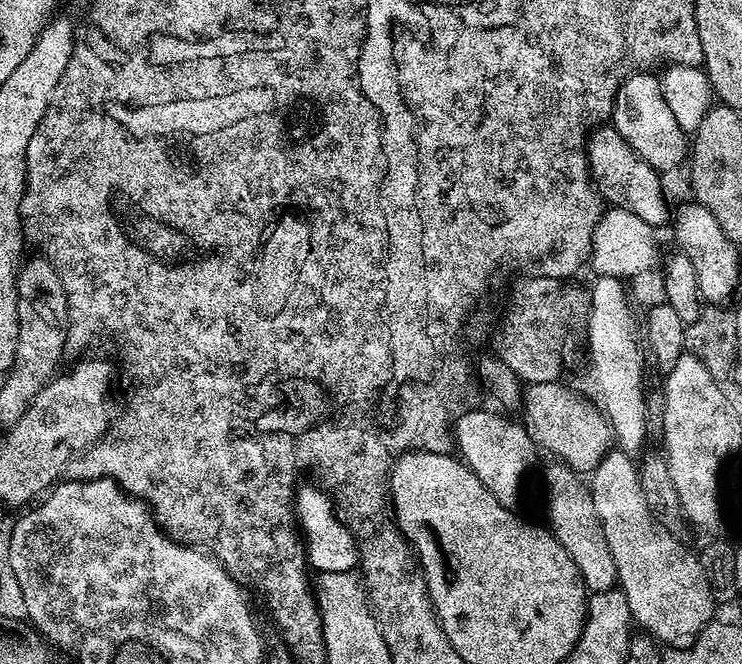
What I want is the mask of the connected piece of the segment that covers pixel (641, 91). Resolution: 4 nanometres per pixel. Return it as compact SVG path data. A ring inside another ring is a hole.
M631 73L621 81L613 100L610 120L613 128L636 152L640 159L657 171L664 172L672 164L672 158L680 158L688 150L688 138L673 111L666 105L661 94L660 79L657 75Z

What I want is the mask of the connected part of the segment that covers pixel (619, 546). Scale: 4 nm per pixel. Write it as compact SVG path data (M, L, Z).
M612 450L592 469L590 491L594 510L598 510L610 554L614 554L618 587L626 594L633 621L661 645L685 648L707 624L713 623L710 582L702 574L699 555L691 552L679 535L669 532L647 505L640 485L640 469L637 461L632 460L629 453Z

